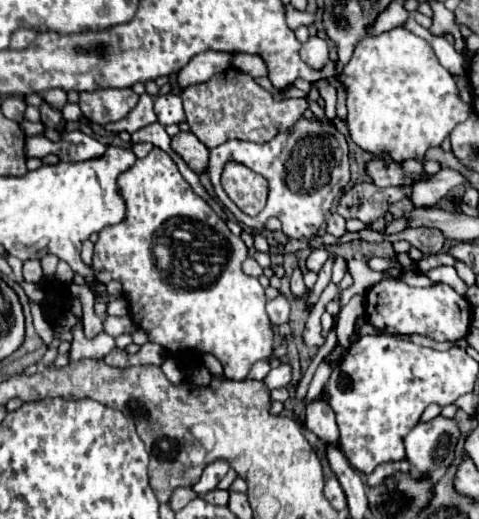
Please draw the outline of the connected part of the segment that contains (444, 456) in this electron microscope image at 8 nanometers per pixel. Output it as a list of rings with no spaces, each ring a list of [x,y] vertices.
[[[435,417],[431,423],[419,423],[405,439],[405,457],[421,475],[439,467],[449,467],[455,457],[459,429],[453,419]]]

